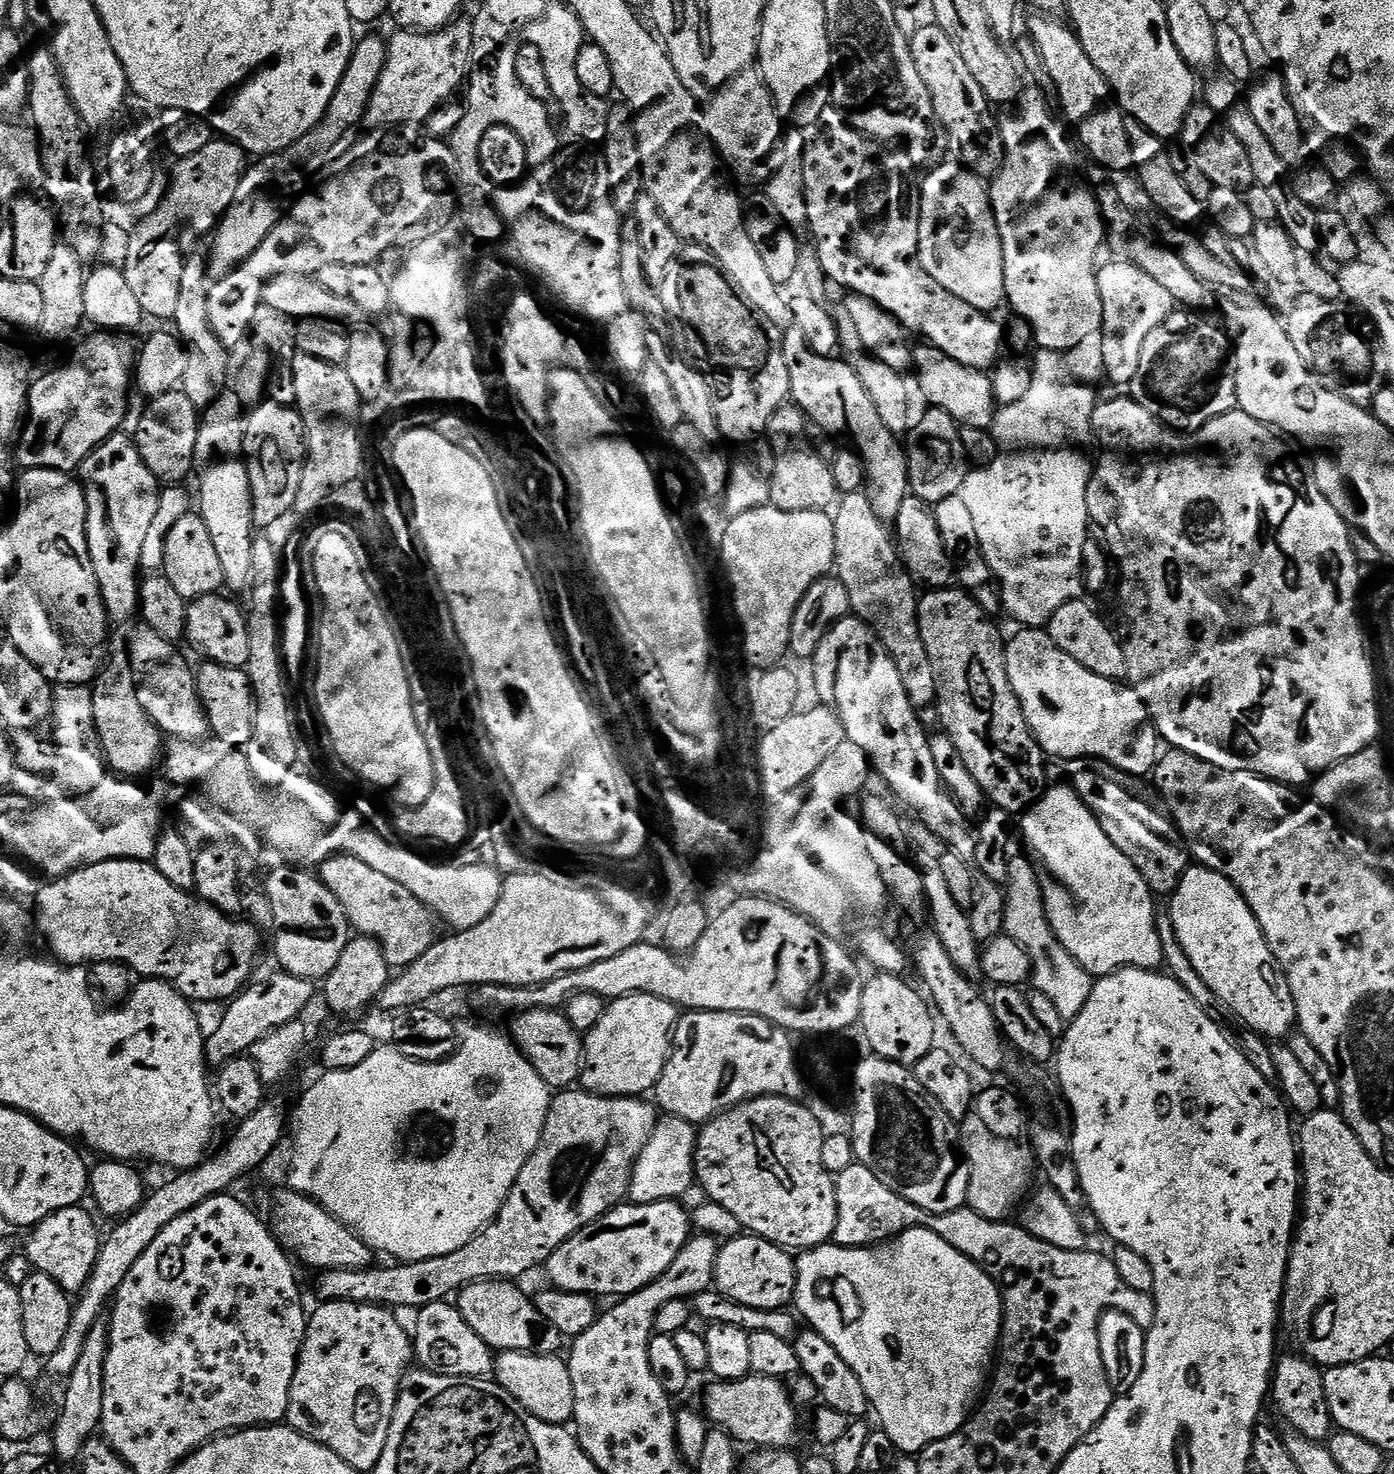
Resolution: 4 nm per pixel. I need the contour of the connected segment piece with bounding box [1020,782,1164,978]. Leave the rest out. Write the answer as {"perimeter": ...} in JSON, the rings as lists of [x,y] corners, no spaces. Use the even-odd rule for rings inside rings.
{"perimeter":[[[1071,783],[1056,784],[1053,788],[1051,785],[1023,813],[1022,819],[1020,828],[1028,843],[1027,851],[1045,873],[1048,871],[1052,875],[1053,884],[1044,884],[1044,905],[1058,942],[1062,942],[1062,946],[1066,946],[1072,957],[1094,978],[1109,976],[1122,968],[1159,969],[1164,962],[1164,951],[1156,929],[1158,906],[1152,901],[1153,890],[1134,862],[1130,862],[1130,858],[1110,842],[1106,830],[1102,830],[1098,818],[1085,806]]]}

